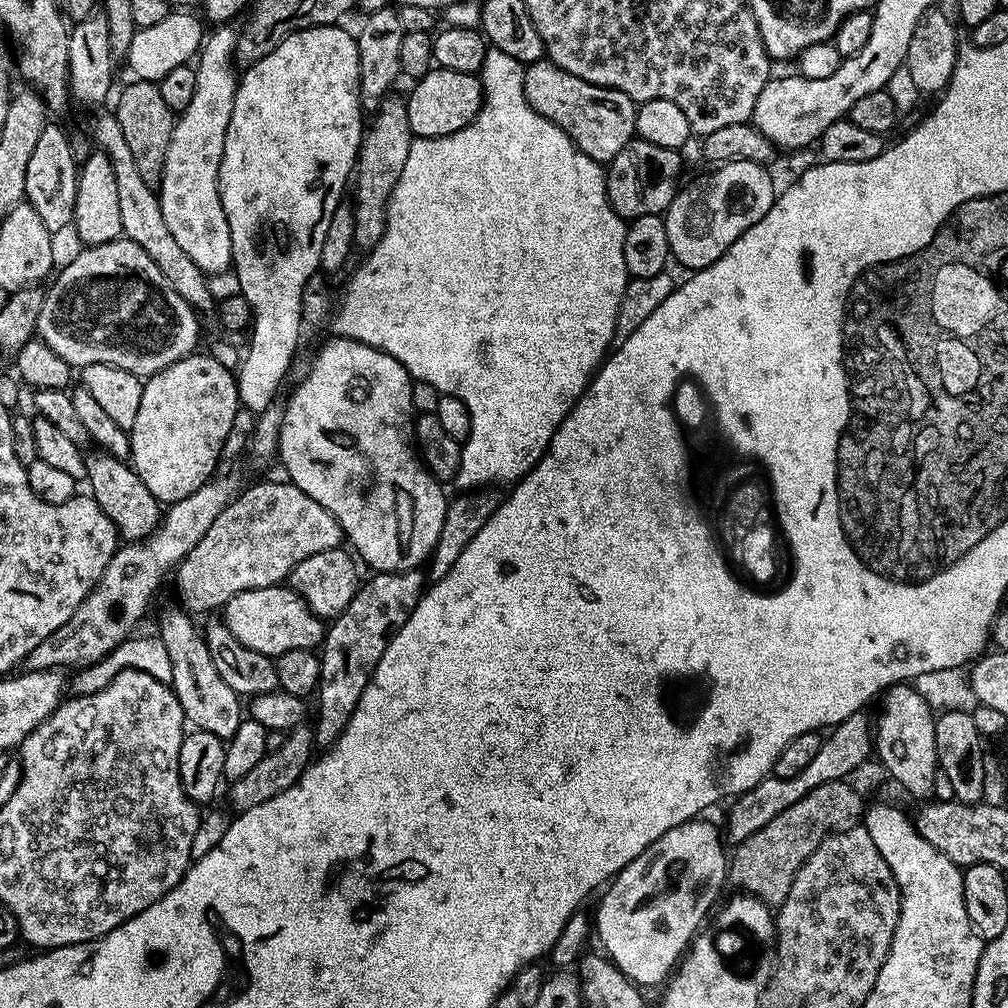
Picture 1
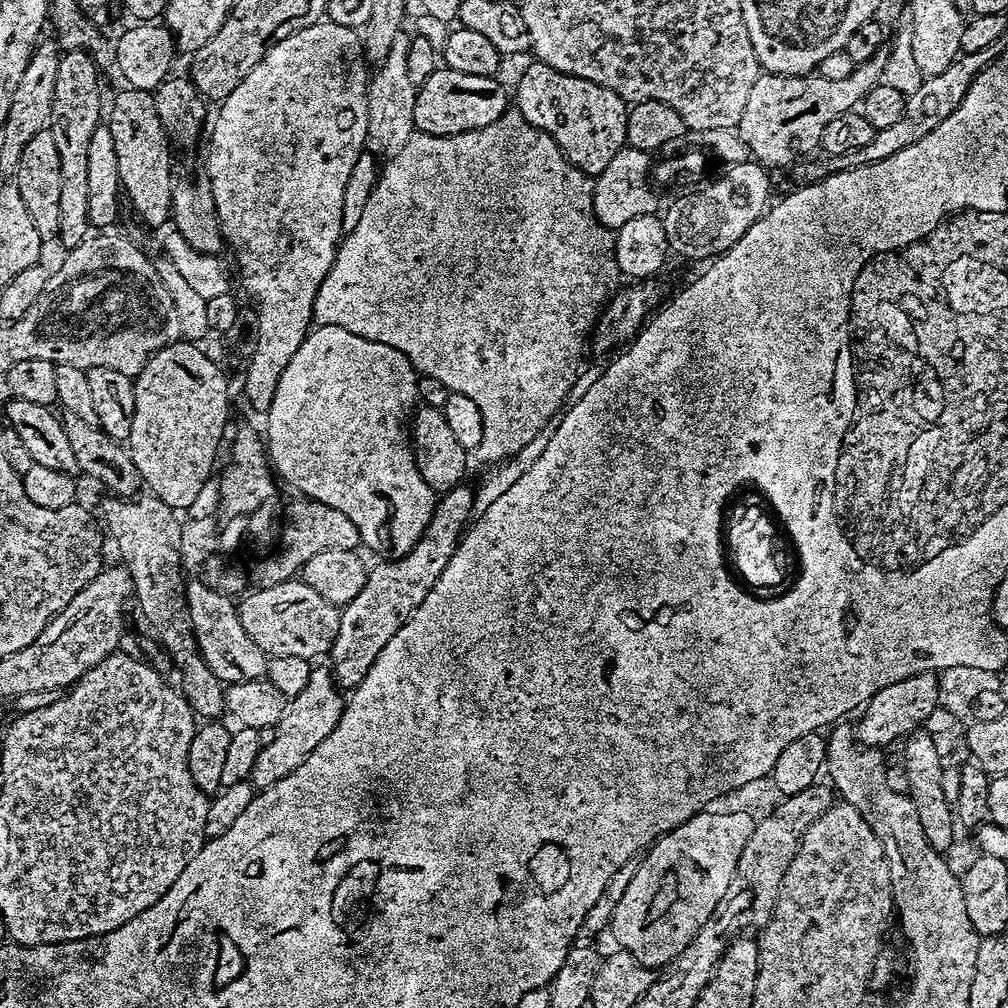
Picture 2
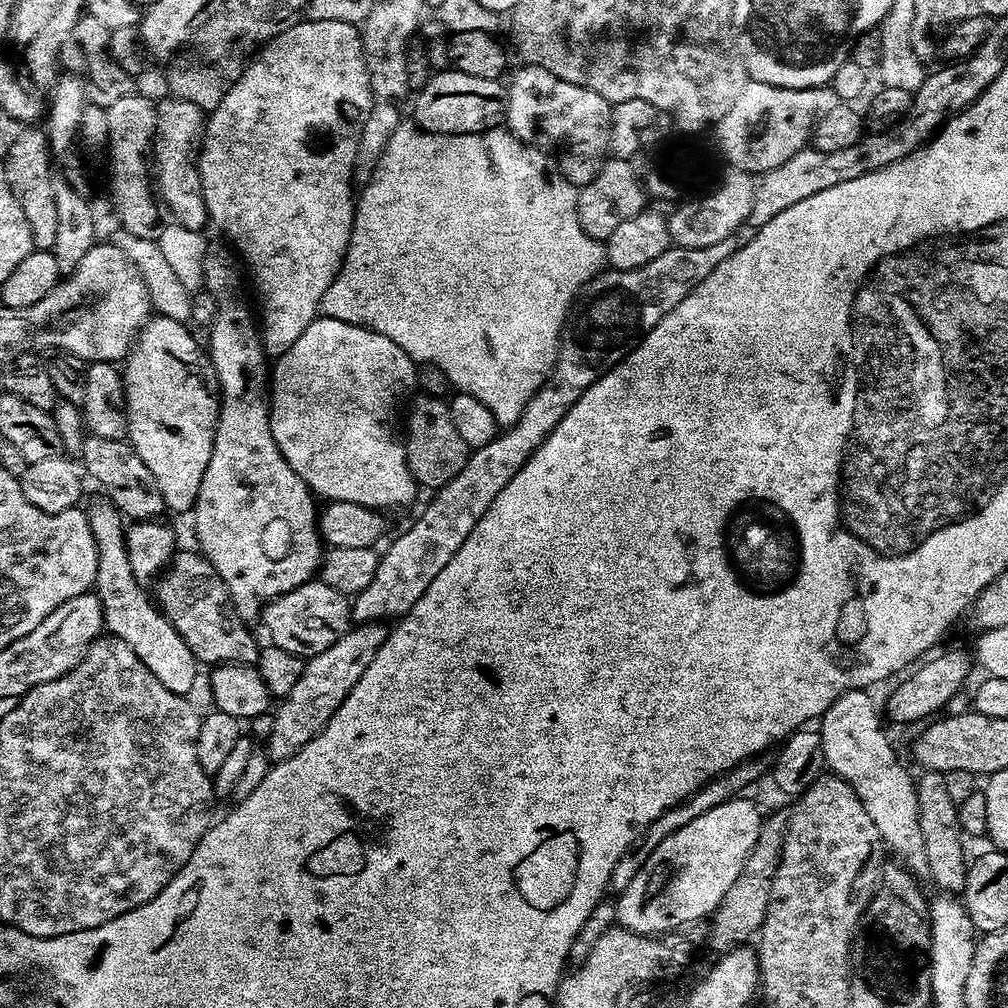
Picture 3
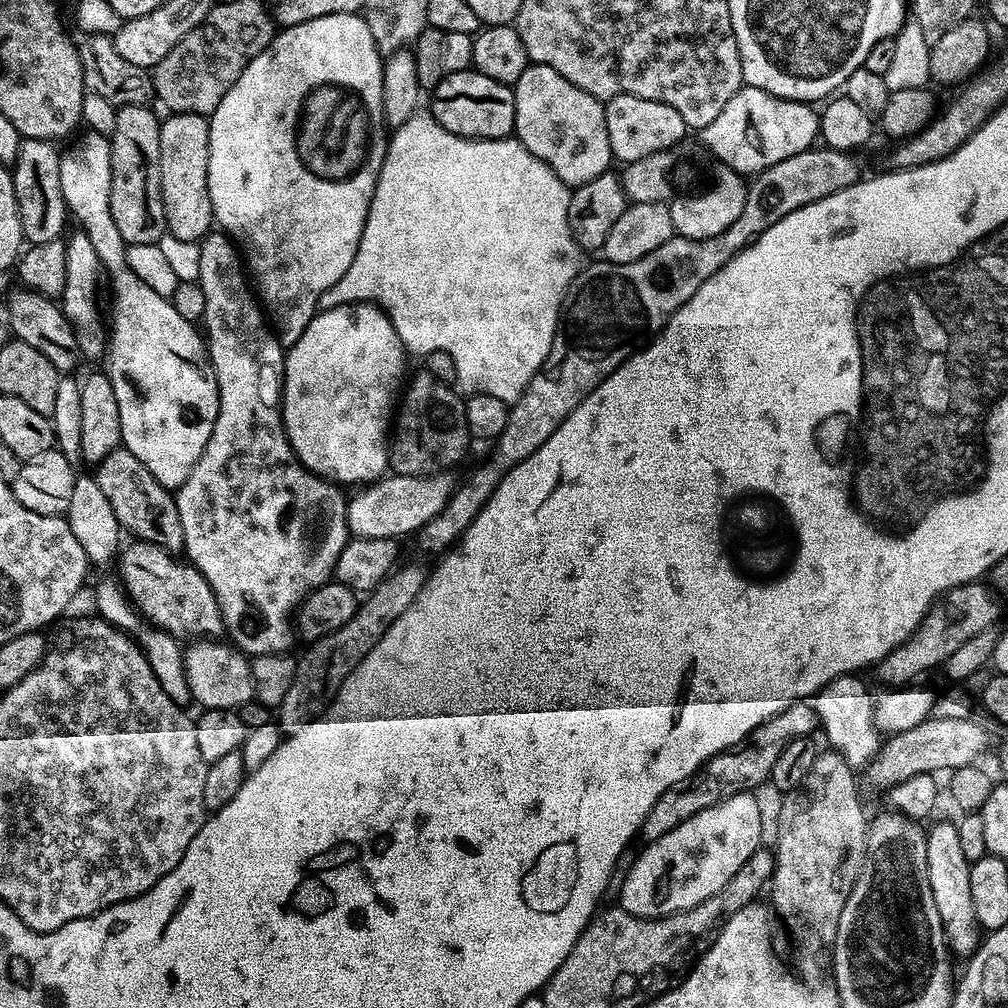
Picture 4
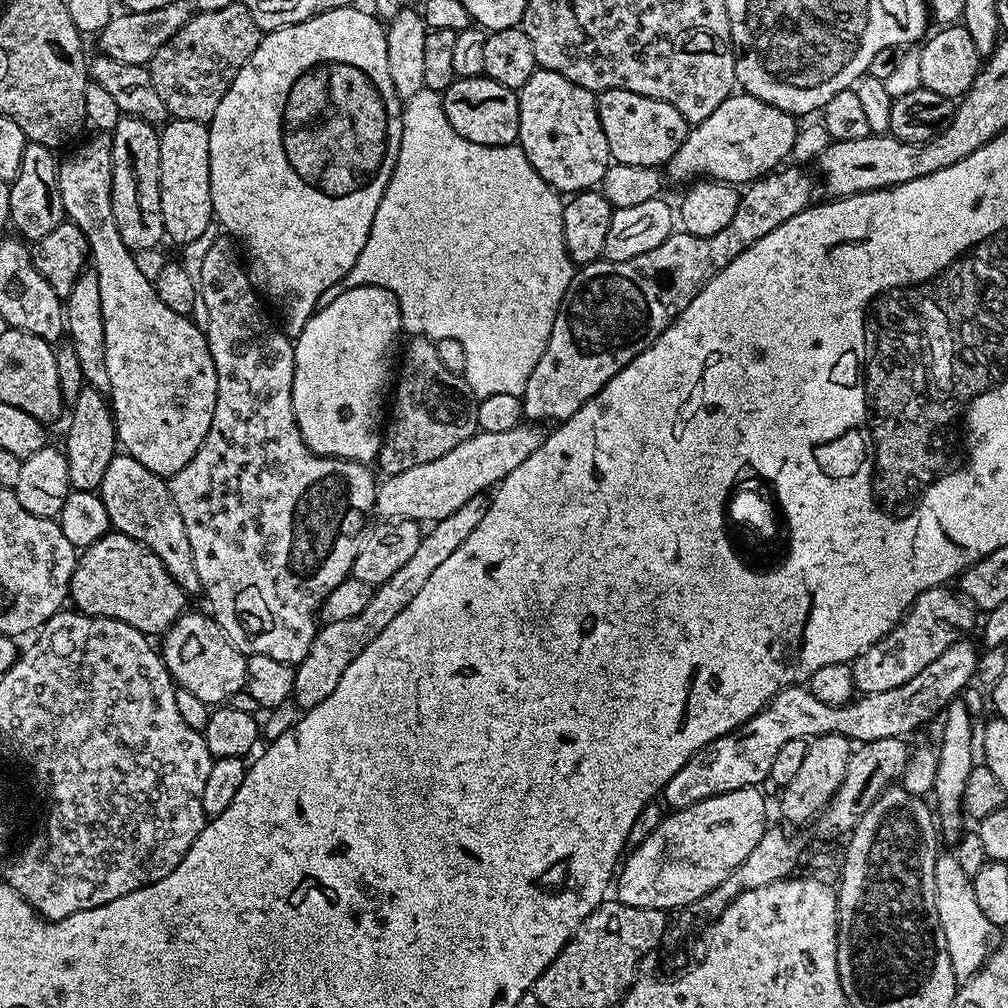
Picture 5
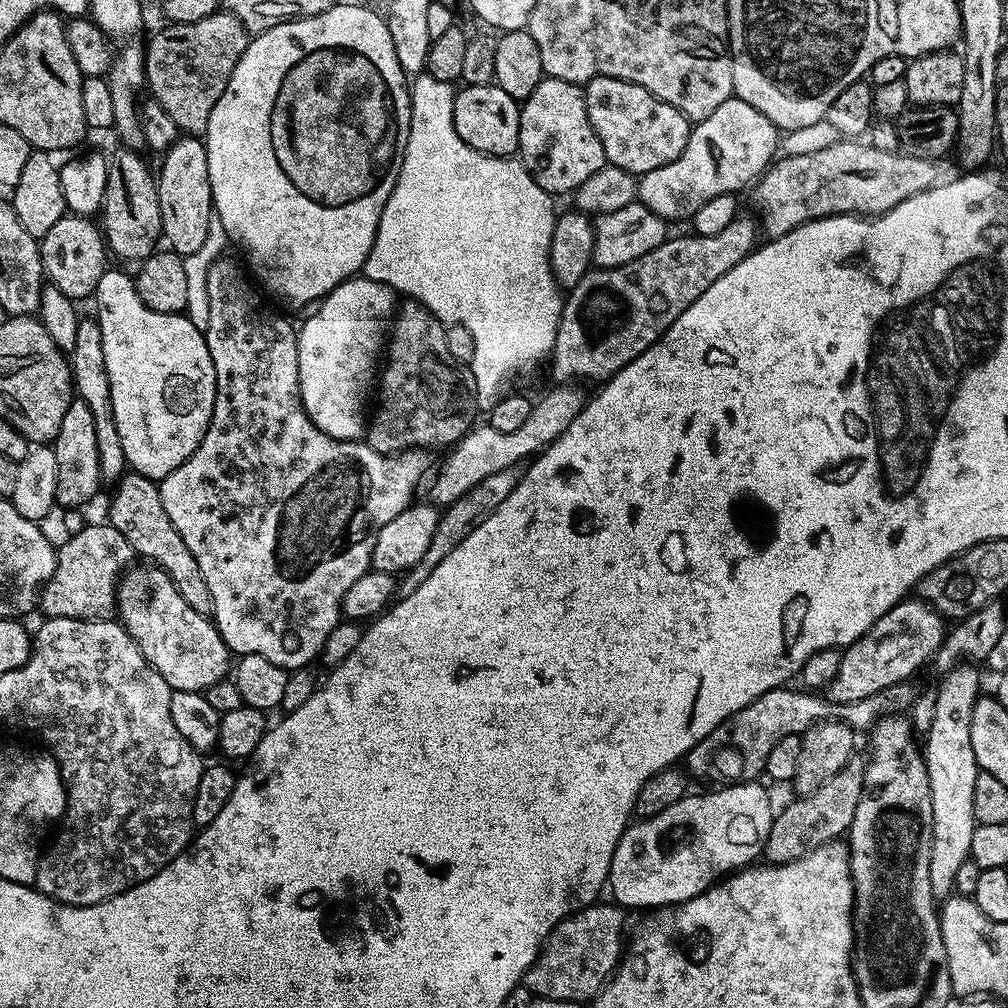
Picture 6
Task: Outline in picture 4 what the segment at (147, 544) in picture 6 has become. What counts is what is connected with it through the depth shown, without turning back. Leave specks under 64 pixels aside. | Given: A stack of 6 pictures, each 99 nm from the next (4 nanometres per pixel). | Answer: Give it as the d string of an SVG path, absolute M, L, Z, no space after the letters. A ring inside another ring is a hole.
M121 446L106 454L106 458L95 465L94 478L98 482L98 490L110 498L110 510L114 510L114 518L118 518L127 535L129 532L137 541L157 544L173 554L183 553L182 518L178 518L175 495L164 488L150 470L146 470L146 466L142 466L128 448Z

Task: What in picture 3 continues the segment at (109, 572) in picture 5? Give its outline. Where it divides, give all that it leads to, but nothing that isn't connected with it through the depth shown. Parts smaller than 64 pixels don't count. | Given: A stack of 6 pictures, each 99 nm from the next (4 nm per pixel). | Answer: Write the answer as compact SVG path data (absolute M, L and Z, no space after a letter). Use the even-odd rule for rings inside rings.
M177 551L168 567L155 581L154 600L174 630L190 646L201 665L251 664L260 657L261 645L256 644L247 623L240 619L232 599L228 597L222 578L199 551Z

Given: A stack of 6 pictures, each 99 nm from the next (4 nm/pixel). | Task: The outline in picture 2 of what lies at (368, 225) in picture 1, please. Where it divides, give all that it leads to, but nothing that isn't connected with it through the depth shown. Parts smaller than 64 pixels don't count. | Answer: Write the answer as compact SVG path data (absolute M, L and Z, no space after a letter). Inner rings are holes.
M401 34L394 38L390 54L371 73L368 82L368 139L367 151L377 158L390 158L410 142L416 132L414 122L414 102L418 85L410 82L410 70L406 67L406 58L410 50L410 39Z

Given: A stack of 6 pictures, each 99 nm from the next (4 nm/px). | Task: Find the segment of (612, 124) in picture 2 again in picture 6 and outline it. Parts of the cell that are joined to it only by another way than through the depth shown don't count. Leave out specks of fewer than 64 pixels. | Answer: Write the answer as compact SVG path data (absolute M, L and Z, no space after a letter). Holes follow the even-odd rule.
M545 78L541 80L540 85L534 90L534 94L530 94L527 100L523 101L520 110L520 147L518 149L518 159L524 168L532 175L534 182L538 182L538 186L543 192L549 194L557 194L556 192L575 193L578 186L582 186L582 182L586 182L586 178L590 178L590 174L598 174L598 170L604 167L606 161L604 159L604 151L602 150L602 142L598 142L598 134L594 134L594 130L590 126L590 118L586 114L586 102L584 101L584 89L579 84L571 84L565 80L553 80Z

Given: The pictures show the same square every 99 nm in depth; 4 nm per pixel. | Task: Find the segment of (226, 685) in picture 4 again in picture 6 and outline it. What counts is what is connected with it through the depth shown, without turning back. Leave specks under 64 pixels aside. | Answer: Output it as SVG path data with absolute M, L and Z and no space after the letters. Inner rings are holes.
M155 566L136 567L129 567L116 585L116 612L119 623L128 631L146 662L150 662L150 666L154 666L154 670L162 674L162 678L171 686L173 692L203 693L210 686L214 686L214 682L225 679L230 672L230 653L215 623L208 616L198 614L198 610L193 610L185 602L182 594L178 594L174 582L170 582L170 578L162 569Z

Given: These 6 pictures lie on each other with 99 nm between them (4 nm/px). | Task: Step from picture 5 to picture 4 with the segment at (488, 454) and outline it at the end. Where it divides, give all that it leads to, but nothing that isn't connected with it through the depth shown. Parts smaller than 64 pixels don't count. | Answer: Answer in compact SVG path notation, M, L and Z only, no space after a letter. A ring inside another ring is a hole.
M448 474L430 476L385 475L369 483L356 497L346 504L348 530L356 538L401 538L407 532L419 533L430 518L434 518L446 506L454 491L454 480Z

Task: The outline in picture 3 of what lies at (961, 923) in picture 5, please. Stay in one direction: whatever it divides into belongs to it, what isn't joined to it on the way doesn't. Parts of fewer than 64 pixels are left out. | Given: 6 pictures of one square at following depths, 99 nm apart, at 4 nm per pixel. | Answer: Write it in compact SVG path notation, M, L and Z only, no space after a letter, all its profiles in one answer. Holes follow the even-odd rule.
M925 771L924 777L916 780L916 793L918 794L918 826L922 834L922 842L926 846L927 875L932 876L934 883L940 887L944 894L963 893L969 861L964 860L965 837L960 831L960 810L946 794L944 773Z

